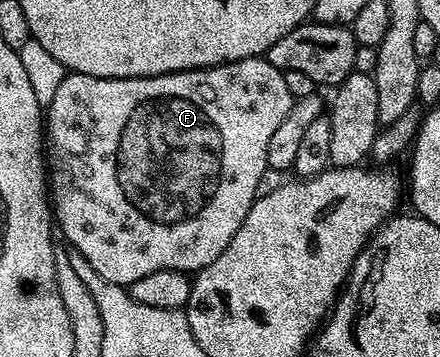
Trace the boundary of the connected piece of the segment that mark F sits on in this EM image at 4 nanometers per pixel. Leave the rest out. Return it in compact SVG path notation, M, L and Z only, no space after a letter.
M263 57L222 63L216 67L201 67L197 71L174 71L168 75L150 75L140 79L106 79L105 77L89 77L82 73L67 74L61 81L56 95L53 96L53 101L46 104L45 107L45 139L49 144L49 202L53 208L53 219L57 224L58 234L60 231L71 242L70 246L79 251L81 257L85 257L85 261L89 261L89 265L93 265L93 269L97 269L97 273L101 273L101 277L105 277L105 281L116 283L118 287L130 288L133 281L137 281L140 277L145 277L149 273L157 273L161 269L197 273L201 268L208 267L210 263L217 261L217 257L221 257L221 253L225 253L225 245L229 245L229 241L233 241L233 233L237 233L237 229L241 229L249 209L255 203L262 173L268 166L269 137L273 137L273 132L277 130L277 125L281 125L281 121L285 121L285 113L289 113L292 102L293 98L289 93L288 86L285 85L283 72L277 70L274 65L268 63L266 58Z

